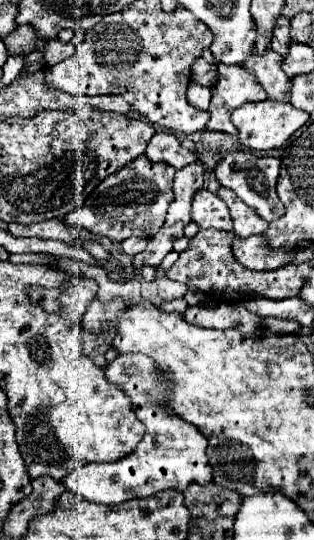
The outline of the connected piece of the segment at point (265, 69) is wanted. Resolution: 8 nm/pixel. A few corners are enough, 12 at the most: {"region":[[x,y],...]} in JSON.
{"region":[[269,49],[241,67],[259,79],[269,99],[289,101],[283,57]]}

